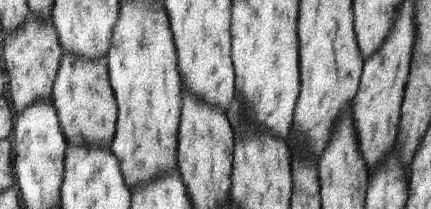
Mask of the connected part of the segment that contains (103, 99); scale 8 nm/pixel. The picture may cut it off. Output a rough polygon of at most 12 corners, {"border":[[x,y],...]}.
{"border":[[66,54],[53,104],[69,145],[111,149],[107,57]]}

